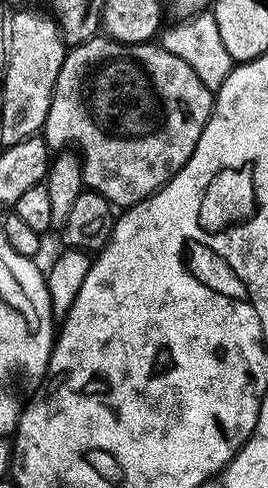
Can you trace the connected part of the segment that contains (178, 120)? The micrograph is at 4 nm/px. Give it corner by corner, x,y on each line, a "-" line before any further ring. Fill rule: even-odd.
97,37
75,44
65,54
52,91
50,113
42,128
42,138
52,149
64,149
67,143
73,143
82,160
85,188
96,192
109,204
117,203
120,209
127,209
153,195
157,189
157,184
152,183
152,143
160,151
176,151
181,147
184,153
191,152
194,141
212,116
213,102
214,93
198,81
198,73
164,47
155,42
119,43
107,37
-
140,75
148,82
148,88
140,87
-
144,98
152,99
160,114
156,123
160,131
154,132
152,139
148,135
140,135
140,99

